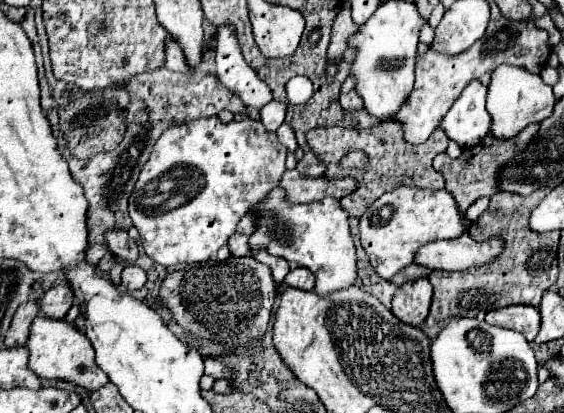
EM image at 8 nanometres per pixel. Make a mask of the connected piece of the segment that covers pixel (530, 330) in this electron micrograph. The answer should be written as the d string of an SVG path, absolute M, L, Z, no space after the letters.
M511 305L511 307L489 311L485 315L485 321L489 325L515 329L515 331L523 333L527 341L533 341L537 337L537 333L539 333L541 315L539 315L537 307L531 307L531 305Z

